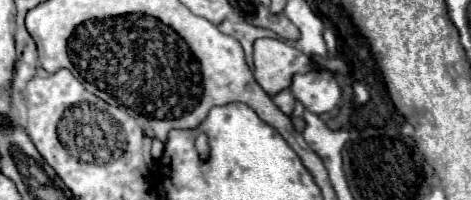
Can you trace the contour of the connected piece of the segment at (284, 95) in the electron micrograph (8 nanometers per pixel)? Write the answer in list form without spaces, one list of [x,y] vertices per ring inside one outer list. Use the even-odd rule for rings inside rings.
[[[282,90],[282,92],[276,94],[272,100],[274,100],[274,104],[276,104],[286,116],[292,114],[292,110],[294,110],[294,96],[292,96],[290,90]]]

